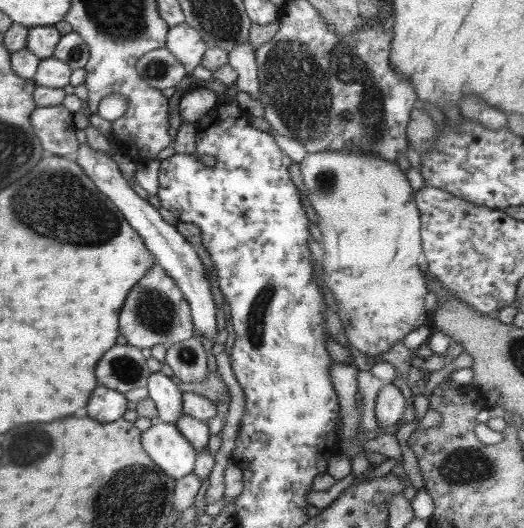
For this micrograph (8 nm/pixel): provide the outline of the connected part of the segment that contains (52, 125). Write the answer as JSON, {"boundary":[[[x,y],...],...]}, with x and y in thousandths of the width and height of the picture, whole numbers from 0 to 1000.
{"boundary":[[[118,197],[71,203],[59,214],[59,231],[88,292],[139,297],[149,286],[155,271],[145,261],[139,214]]]}

